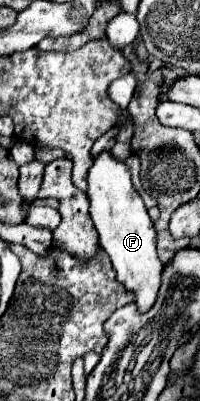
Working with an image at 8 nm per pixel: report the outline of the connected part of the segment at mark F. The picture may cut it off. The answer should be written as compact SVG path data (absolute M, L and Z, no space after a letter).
M103 151L93 159L87 183L91 201L89 211L99 233L101 247L111 257L117 281L125 287L127 293L133 293L133 303L137 305L139 313L147 313L157 299L165 265L157 255L153 221L149 219L147 209L131 183L131 171L123 161L115 161L109 151Z

